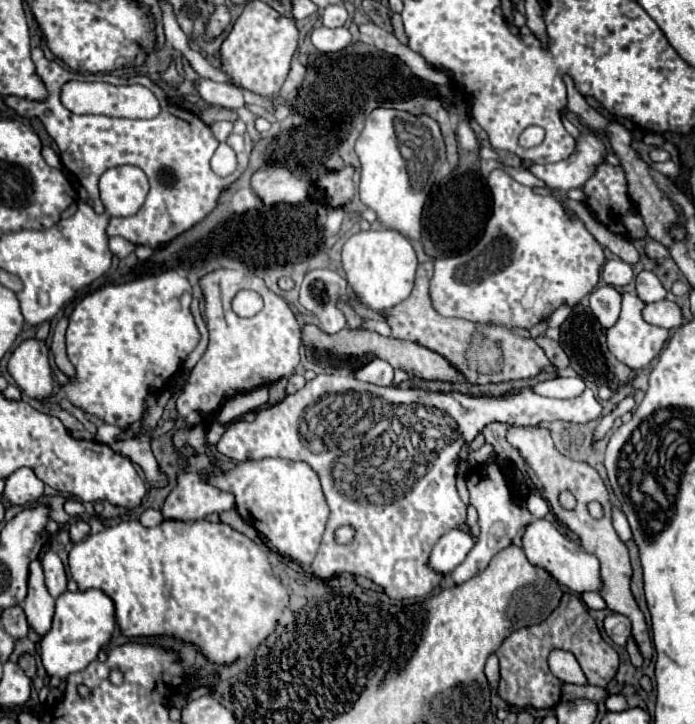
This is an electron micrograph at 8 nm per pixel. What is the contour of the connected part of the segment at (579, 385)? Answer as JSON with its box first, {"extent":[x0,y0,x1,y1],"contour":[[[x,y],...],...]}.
{"extent":[533,378,585,398],"contour":[[[553,378],[547,382],[539,382],[533,386],[537,394],[551,398],[575,398],[585,390],[585,382],[577,378]]]}

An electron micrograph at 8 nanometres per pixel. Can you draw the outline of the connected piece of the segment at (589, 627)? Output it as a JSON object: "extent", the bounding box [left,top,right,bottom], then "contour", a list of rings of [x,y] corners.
{"extent":[495,594,619,708],"contour":[[[563,594],[561,604],[549,614],[549,618],[537,626],[515,630],[495,652],[501,662],[501,678],[497,694],[511,706],[535,706],[535,708],[553,708],[561,700],[563,682],[555,678],[547,666],[547,656],[551,650],[561,648],[575,654],[589,682],[605,688],[611,678],[617,674],[619,656],[617,652],[601,638],[595,620],[585,610],[583,602],[575,594]]]}

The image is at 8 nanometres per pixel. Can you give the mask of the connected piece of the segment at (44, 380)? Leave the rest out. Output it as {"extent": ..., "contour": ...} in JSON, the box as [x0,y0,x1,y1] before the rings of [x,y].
{"extent":[7,338,53,400],"contour":[[[37,338],[23,340],[11,354],[7,370],[17,382],[17,386],[31,398],[43,400],[53,390],[49,348],[43,340]]]}

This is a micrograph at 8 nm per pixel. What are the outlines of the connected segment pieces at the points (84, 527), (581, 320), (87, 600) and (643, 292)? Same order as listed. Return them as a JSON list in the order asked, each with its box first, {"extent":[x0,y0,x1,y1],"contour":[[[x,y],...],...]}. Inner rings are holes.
[{"extent":[69,520,91,542],"contour":[[[83,520],[73,522],[73,524],[71,524],[71,528],[69,528],[71,540],[73,540],[73,542],[81,542],[85,536],[89,536],[89,530],[91,530],[91,526],[89,526],[87,522],[83,522]]]},{"extent":[559,304,635,390],"contour":[[[583,304],[575,306],[571,316],[561,324],[561,338],[559,344],[563,346],[565,354],[571,360],[571,368],[587,382],[595,384],[595,386],[609,386],[611,390],[617,390],[619,384],[625,386],[635,378],[635,370],[631,370],[629,366],[625,366],[623,362],[619,362],[605,344],[605,330],[601,328],[599,320],[591,314],[591,310]]]},{"extent":[41,590,115,680],"contour":[[[103,590],[63,592],[57,598],[51,630],[41,638],[41,662],[49,676],[65,680],[69,674],[87,668],[109,642],[115,630],[115,604]]]},{"extent":[637,270,665,304],"contour":[[[641,270],[639,272],[639,290],[637,290],[637,296],[645,302],[645,304],[651,304],[651,302],[659,302],[665,298],[665,288],[661,286],[659,278],[651,272],[651,270]]]}]

